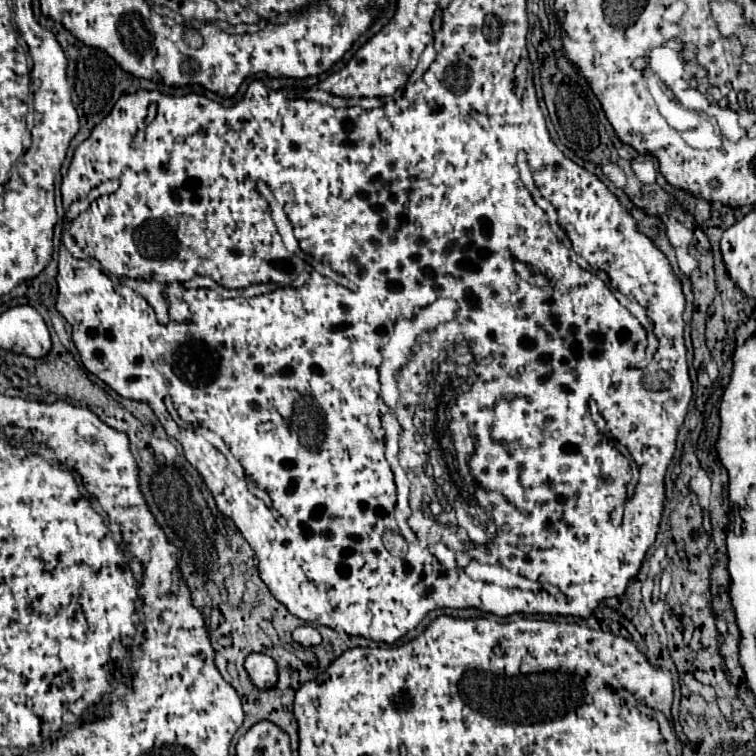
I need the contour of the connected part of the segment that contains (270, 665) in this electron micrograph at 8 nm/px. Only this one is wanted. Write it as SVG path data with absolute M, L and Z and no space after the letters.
M252 653L246 657L246 671L258 689L270 689L278 681L276 661L264 653Z

